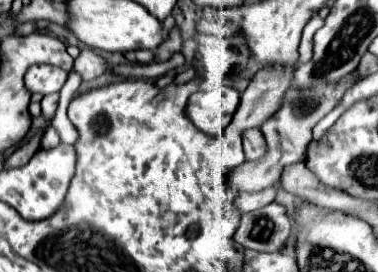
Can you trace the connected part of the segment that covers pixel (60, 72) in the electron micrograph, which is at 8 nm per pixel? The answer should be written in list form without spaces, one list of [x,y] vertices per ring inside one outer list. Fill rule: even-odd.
[[[31,66],[25,74],[25,86],[31,94],[53,94],[59,92],[66,82],[68,72],[55,66]]]

